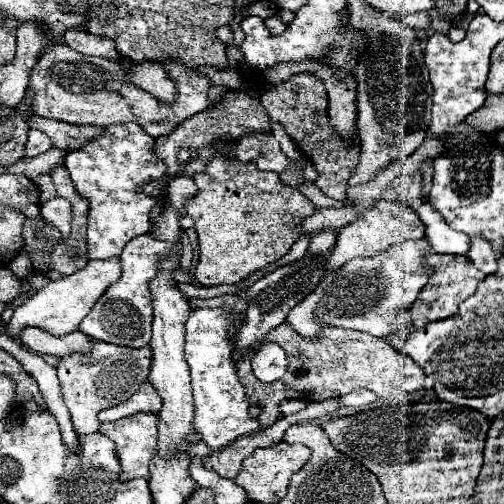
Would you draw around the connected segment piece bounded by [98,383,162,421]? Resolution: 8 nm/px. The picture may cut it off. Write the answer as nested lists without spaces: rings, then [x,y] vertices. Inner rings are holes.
[[[144,383],[138,393],[134,393],[128,401],[116,405],[116,407],[110,407],[110,409],[104,409],[98,419],[100,421],[112,421],[112,419],[122,419],[122,417],[130,417],[130,415],[136,415],[136,413],[158,413],[162,407],[162,399],[160,395],[156,393],[156,389],[150,385],[150,383]]]

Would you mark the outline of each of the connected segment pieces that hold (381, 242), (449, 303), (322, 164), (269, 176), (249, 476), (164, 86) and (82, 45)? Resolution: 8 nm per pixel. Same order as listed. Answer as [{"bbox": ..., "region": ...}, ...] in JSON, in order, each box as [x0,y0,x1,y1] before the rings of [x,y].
[{"bbox":[326,199,424,271],"region":[[[382,199],[382,201],[374,203],[374,207],[364,211],[354,223],[340,229],[336,245],[330,251],[330,257],[326,259],[326,269],[334,271],[354,257],[376,255],[378,251],[384,251],[386,247],[390,247],[392,243],[402,241],[402,239],[424,239],[422,221],[418,219],[418,215],[412,207],[406,207],[404,203],[398,203],[398,201],[384,201]]]},{"bbox":[410,255,486,329],"region":[[[428,255],[428,265],[434,267],[434,271],[430,273],[430,281],[428,285],[420,291],[418,301],[414,303],[414,307],[410,309],[410,317],[412,317],[412,325],[414,329],[422,329],[432,321],[440,321],[440,319],[448,319],[458,311],[458,305],[468,299],[478,283],[486,277],[482,275],[482,271],[478,271],[466,257],[456,257],[456,255]]]},{"bbox":[260,73,360,201],"region":[[[298,73],[280,85],[268,87],[264,95],[260,97],[260,101],[264,109],[268,111],[270,119],[284,125],[286,133],[296,141],[302,155],[306,155],[306,159],[316,167],[318,179],[314,181],[314,185],[324,195],[336,201],[344,201],[346,199],[346,179],[350,179],[354,167],[358,165],[360,145],[354,143],[350,147],[342,147],[338,139],[334,139],[334,133],[330,131],[330,125],[326,119],[328,99],[326,99],[324,83],[312,73]]]},{"bbox":[184,149,316,287],"region":[[[202,149],[198,155],[210,157],[210,163],[204,175],[194,177],[200,191],[184,207],[194,221],[200,245],[194,277],[204,287],[236,285],[282,259],[296,243],[302,219],[316,207],[298,189],[282,187],[276,173],[262,173],[254,163],[240,163],[212,149]]]},{"bbox":[234,443,310,503],"region":[[[276,443],[272,447],[264,447],[264,449],[256,449],[252,455],[248,455],[242,461],[242,469],[238,473],[238,477],[234,479],[240,487],[244,487],[246,495],[252,501],[258,503],[278,503],[280,499],[284,499],[286,489],[288,489],[288,481],[292,477],[292,473],[296,473],[306,461],[310,459],[310,449],[306,445],[290,445],[290,443]]]},{"bbox":[126,63,176,103],"region":[[[138,63],[138,67],[128,71],[126,77],[162,101],[170,103],[176,99],[176,87],[170,77],[164,77],[164,69],[160,67],[160,63]]]},{"bbox":[64,29,122,61],"region":[[[68,29],[64,33],[64,43],[84,55],[98,55],[98,57],[104,57],[110,61],[122,61],[118,51],[114,51],[114,43],[110,43],[110,39],[98,39],[96,35],[88,33],[88,31]]]}]

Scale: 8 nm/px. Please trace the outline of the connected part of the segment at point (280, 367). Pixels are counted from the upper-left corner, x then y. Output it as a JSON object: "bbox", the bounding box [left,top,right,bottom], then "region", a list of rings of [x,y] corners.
{"bbox":[252,343,288,381],"region":[[[264,343],[252,355],[252,371],[260,381],[276,381],[286,373],[288,359],[280,345]]]}

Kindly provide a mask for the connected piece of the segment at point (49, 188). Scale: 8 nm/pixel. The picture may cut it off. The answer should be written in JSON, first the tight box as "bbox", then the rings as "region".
{"bbox":[34,175,56,203],"region":[[[38,175],[34,179],[34,185],[36,185],[36,191],[38,191],[40,203],[56,197],[56,189],[54,189],[54,183],[52,183],[52,177],[50,175]]]}

